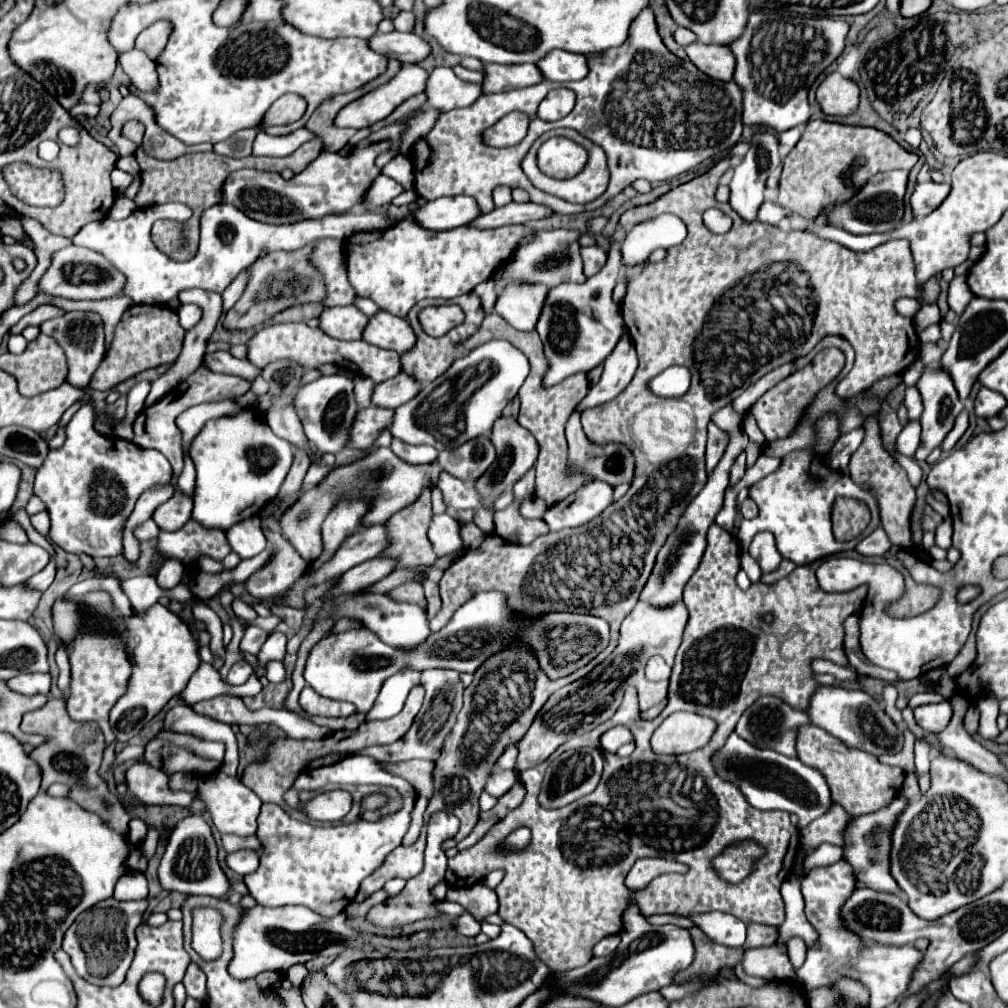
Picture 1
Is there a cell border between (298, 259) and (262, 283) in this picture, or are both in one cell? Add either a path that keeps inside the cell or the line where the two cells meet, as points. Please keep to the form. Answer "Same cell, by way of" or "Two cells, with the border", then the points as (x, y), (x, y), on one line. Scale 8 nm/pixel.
Same cell, by way of (278, 268)

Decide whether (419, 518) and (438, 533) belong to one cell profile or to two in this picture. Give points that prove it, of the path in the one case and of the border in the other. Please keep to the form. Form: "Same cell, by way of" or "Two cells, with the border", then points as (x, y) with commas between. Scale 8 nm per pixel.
Two cells, with the border (435, 516), (433, 517), (432, 522), (430, 523), (428, 537), (431, 541), (431, 544), (433, 545), (435, 554), (438, 556), (438, 558)

